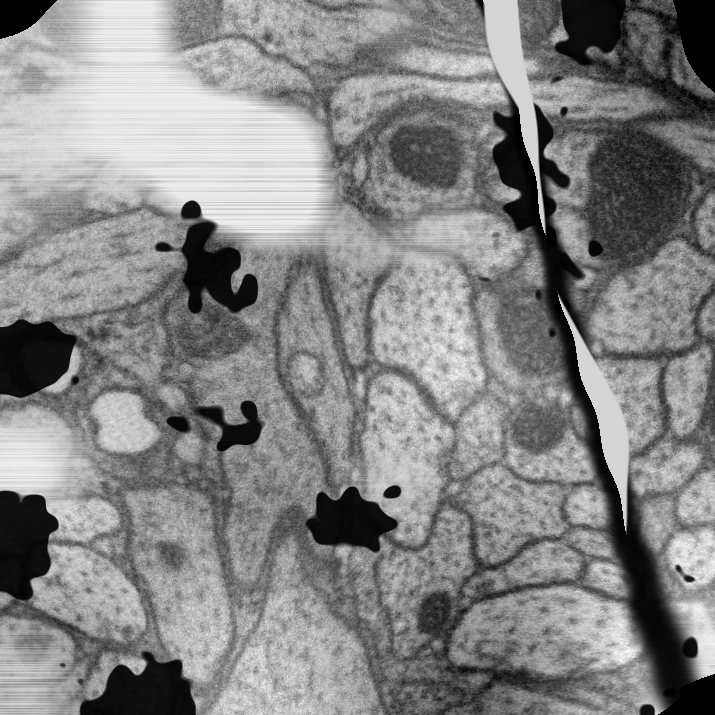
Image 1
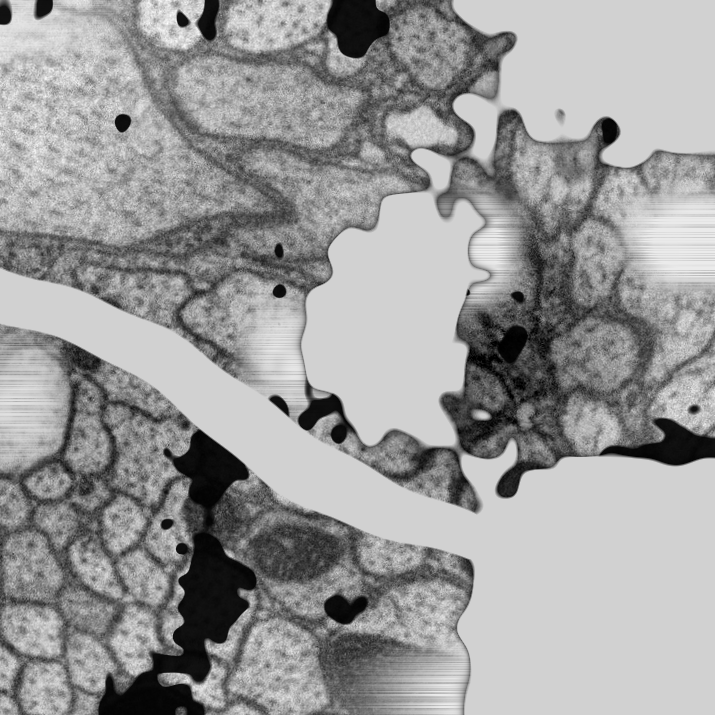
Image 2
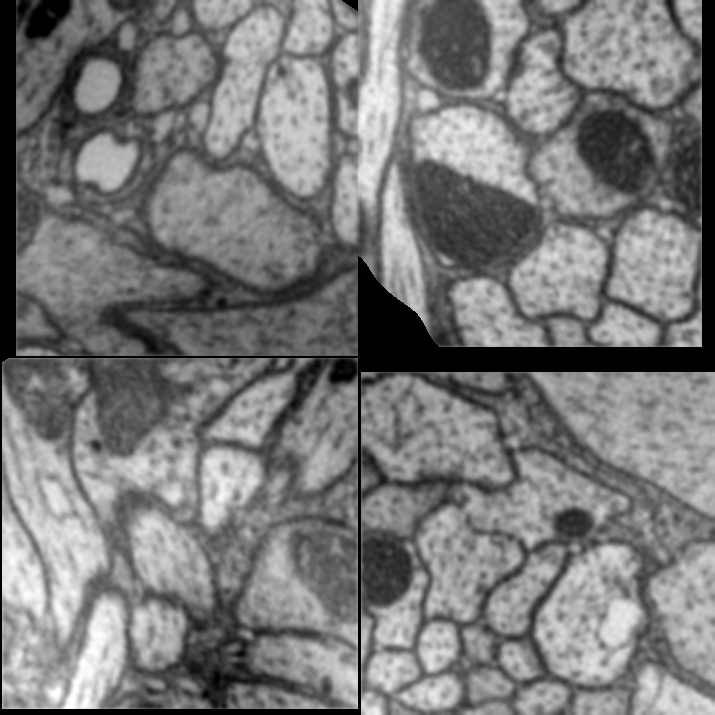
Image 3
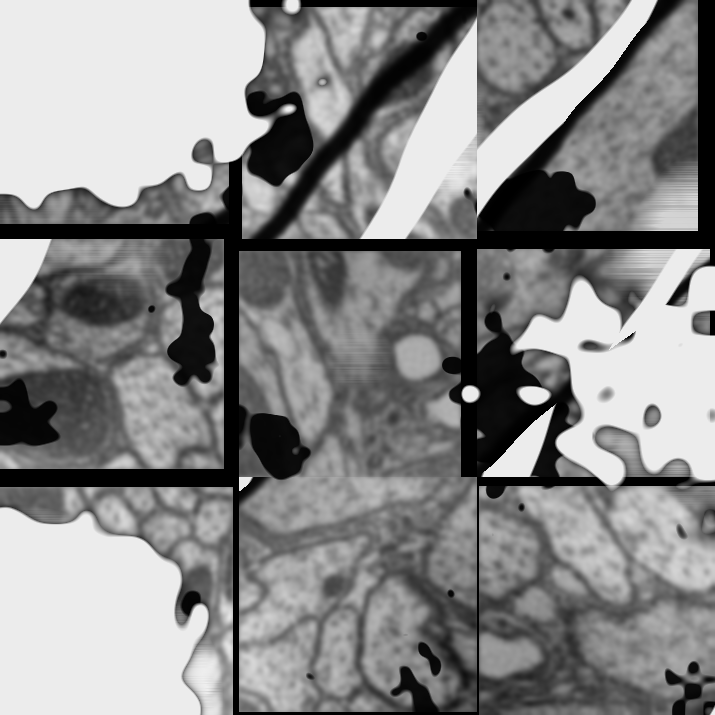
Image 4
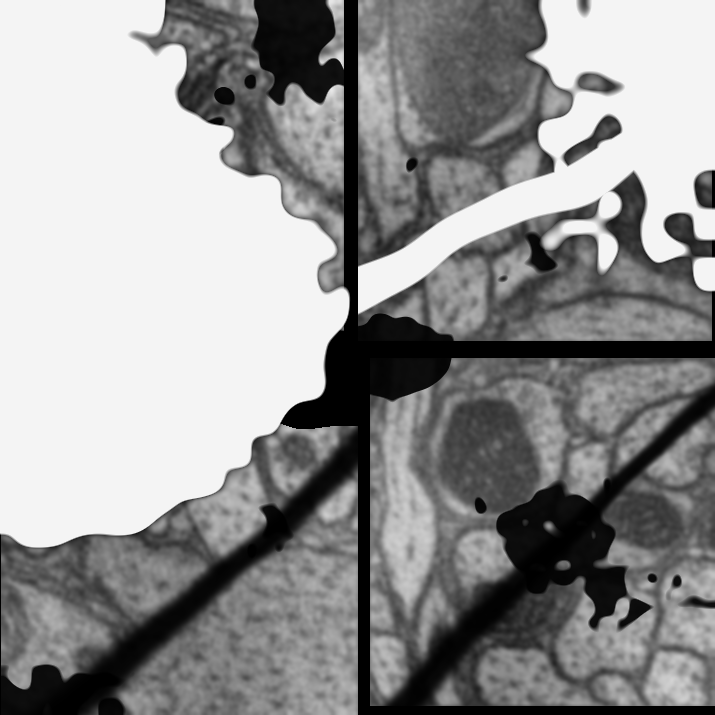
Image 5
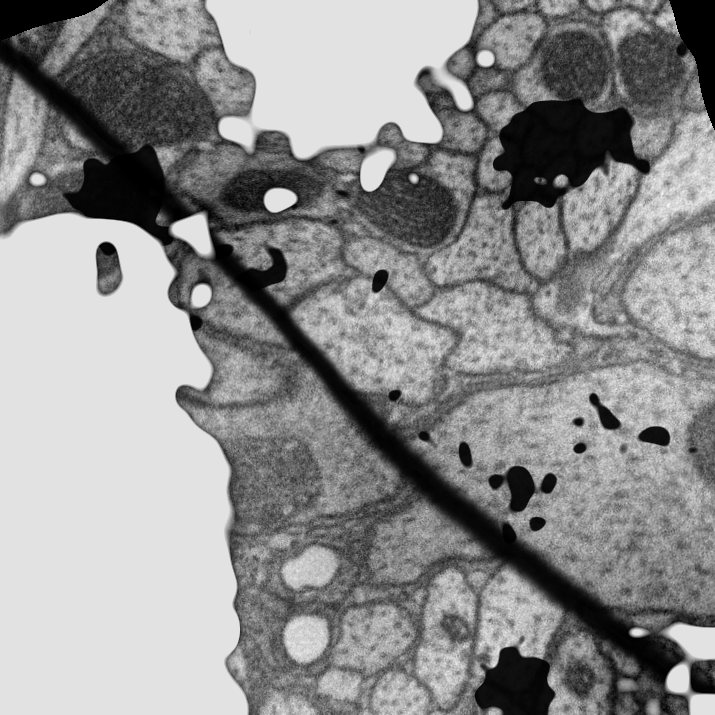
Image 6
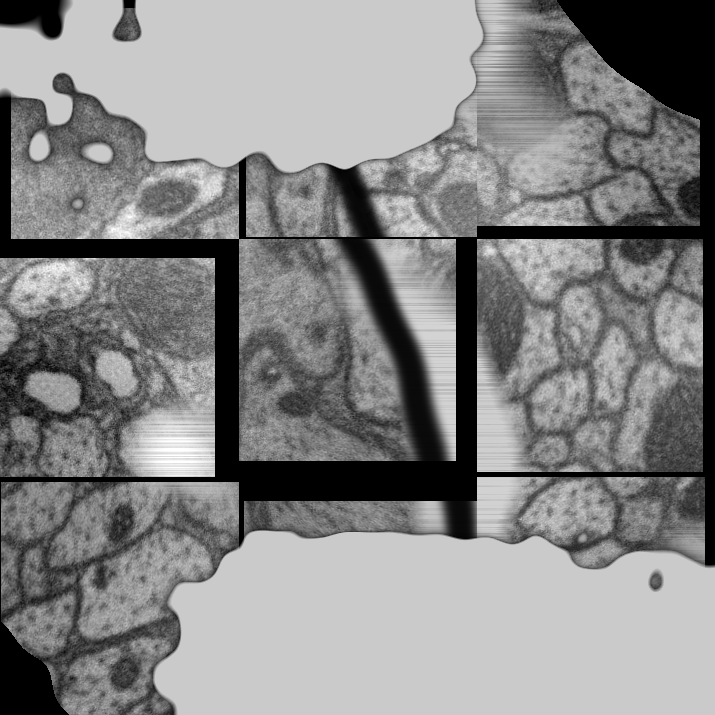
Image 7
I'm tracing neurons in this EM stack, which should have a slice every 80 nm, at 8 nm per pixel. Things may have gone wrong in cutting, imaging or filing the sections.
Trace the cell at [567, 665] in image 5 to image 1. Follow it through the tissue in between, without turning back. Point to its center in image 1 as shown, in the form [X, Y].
[653, 304]

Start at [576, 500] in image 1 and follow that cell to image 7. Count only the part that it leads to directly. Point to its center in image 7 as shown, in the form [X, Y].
[563, 400]

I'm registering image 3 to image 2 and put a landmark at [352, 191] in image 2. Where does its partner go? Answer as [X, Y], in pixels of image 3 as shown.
[106, 267]

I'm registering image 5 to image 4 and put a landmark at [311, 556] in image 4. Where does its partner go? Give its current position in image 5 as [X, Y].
[175, 30]

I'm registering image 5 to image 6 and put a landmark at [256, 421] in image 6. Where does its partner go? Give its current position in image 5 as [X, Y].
[663, 290]

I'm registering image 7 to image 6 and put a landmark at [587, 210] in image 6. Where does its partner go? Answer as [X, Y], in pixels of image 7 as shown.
[556, 519]

